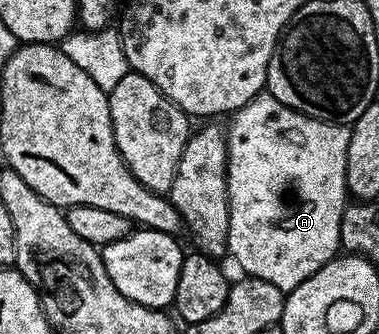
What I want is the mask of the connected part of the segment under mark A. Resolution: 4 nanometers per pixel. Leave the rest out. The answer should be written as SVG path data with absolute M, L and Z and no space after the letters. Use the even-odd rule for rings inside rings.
M261 92L230 118L227 135L227 252L246 276L265 279L273 287L290 291L305 283L340 252L341 215L349 204L345 155L349 155L350 125L313 119L285 107L272 93Z

